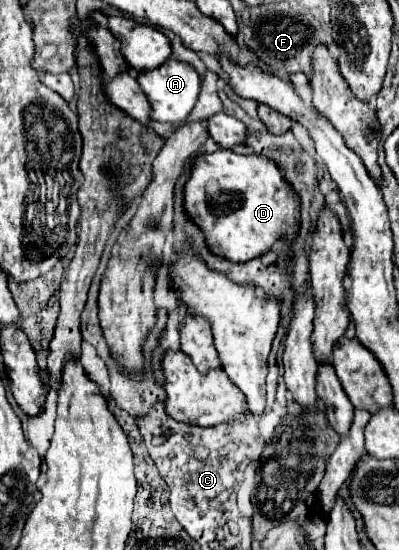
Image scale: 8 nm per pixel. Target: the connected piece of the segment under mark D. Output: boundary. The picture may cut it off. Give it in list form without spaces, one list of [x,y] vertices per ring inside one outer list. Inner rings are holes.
[[[226,113],[208,119],[210,137],[226,149],[200,155],[184,189],[188,215],[206,233],[208,247],[230,261],[250,261],[270,251],[276,241],[292,243],[300,231],[300,197],[284,179],[280,167],[258,153],[240,155],[230,149],[246,145],[246,125]]]

